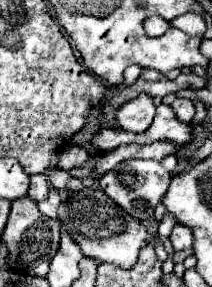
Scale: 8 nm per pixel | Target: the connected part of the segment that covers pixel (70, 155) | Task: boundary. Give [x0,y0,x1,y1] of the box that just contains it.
[58,146,90,170]

